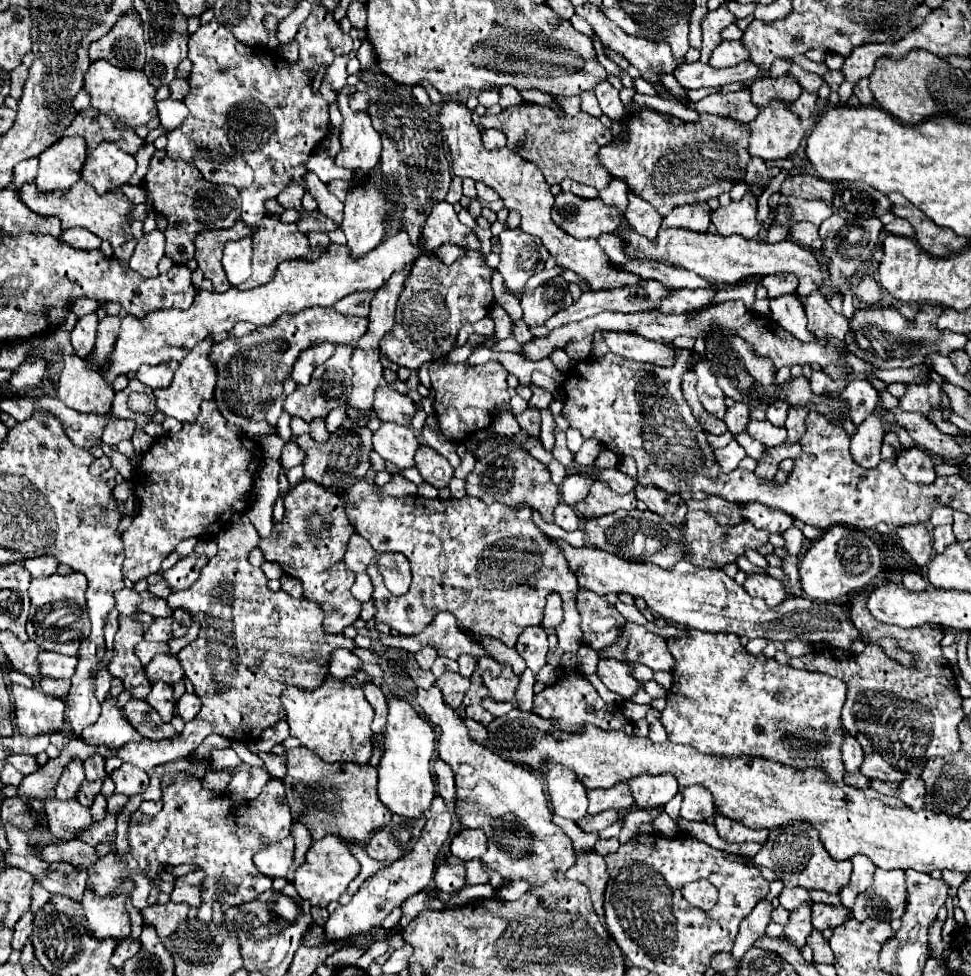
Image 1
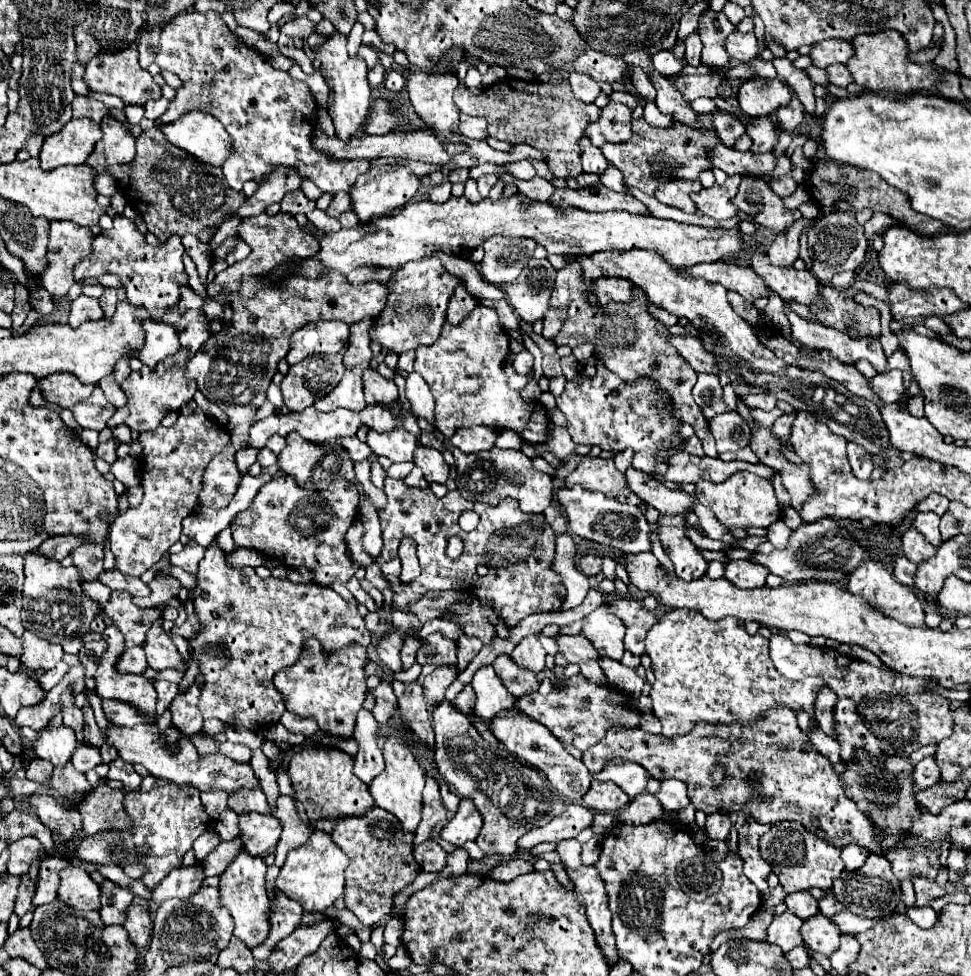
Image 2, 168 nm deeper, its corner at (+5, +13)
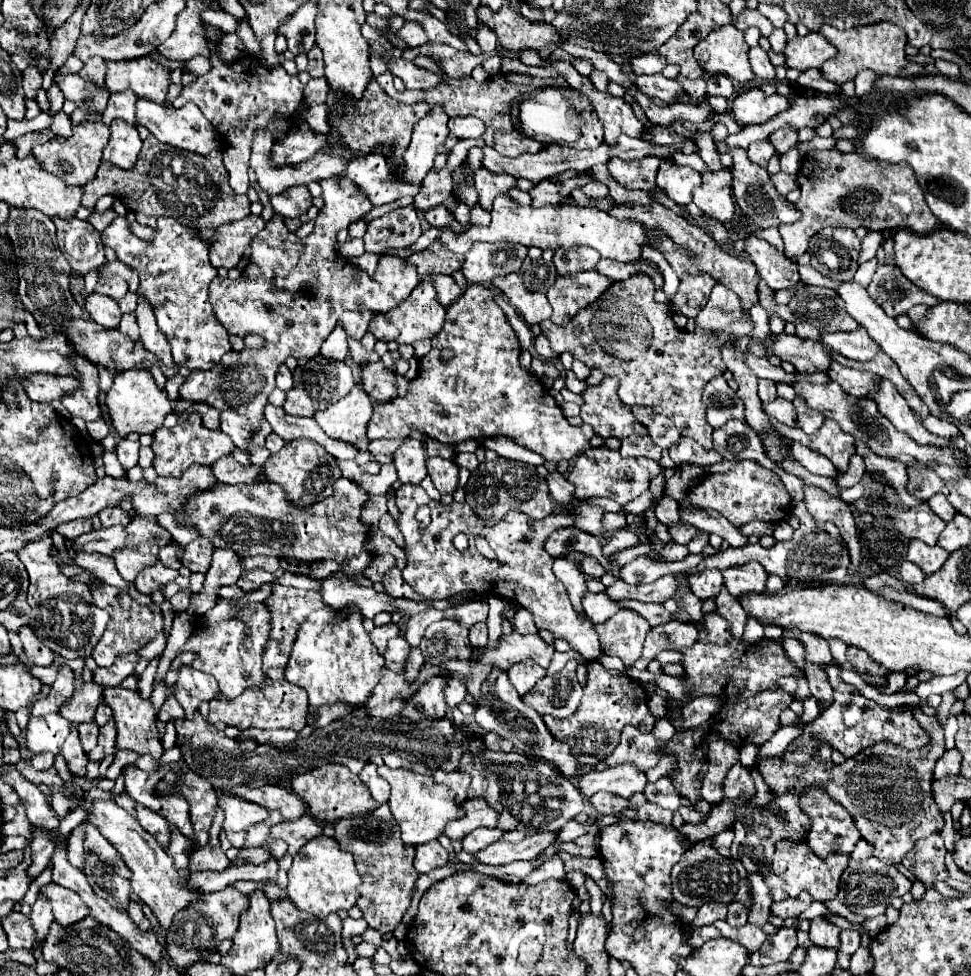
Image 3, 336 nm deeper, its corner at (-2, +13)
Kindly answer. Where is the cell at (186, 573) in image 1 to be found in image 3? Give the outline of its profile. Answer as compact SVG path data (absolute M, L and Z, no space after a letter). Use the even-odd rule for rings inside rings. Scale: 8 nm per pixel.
M200 536L200 538L192 540L192 542L186 546L182 564L184 564L186 568L190 568L192 572L202 572L202 574L206 574L208 568L210 568L210 562L212 562L212 552L214 552L214 546L210 546L210 540Z

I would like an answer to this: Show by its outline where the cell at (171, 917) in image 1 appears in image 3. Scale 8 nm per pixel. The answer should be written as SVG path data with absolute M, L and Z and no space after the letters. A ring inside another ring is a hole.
M216 810L216 816L214 816L214 824L210 828L210 840L208 844L204 844L202 848L194 850L192 858L190 858L190 864L188 868L192 872L202 872L202 870L224 870L230 860L226 858L224 850L220 848L220 840L218 840L218 834L220 834L220 824L222 824L222 810Z

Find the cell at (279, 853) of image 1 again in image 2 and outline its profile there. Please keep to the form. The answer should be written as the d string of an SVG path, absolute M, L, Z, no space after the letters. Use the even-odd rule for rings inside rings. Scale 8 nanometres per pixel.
M245 812L239 816L239 828L243 838L247 838L247 850L253 856L265 854L279 842L281 836L281 822L273 814L259 814L259 812Z

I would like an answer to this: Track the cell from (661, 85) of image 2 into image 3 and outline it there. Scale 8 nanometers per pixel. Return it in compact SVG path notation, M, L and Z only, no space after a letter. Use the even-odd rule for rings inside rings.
M716 124L710 134L712 134L712 138L718 140L716 146L718 146L718 152L720 152L720 154L732 152L732 156L734 156L734 164L732 164L732 170L734 170L734 172L732 172L732 174L734 174L736 178L734 178L734 182L732 182L732 192L734 192L734 198L736 198L740 210L744 212L744 216L746 216L750 222L754 222L758 228L770 228L770 226L780 226L780 224L784 224L784 222L796 222L796 220L798 220L798 210L794 208L792 202L788 202L782 194L778 194L778 192L774 190L774 184L772 184L770 176L768 176L768 172L766 172L764 168L760 168L760 166L754 166L754 164L746 158L746 150L742 150L742 148L732 148L732 150L730 150L726 144L722 144L722 140L728 136L726 126Z

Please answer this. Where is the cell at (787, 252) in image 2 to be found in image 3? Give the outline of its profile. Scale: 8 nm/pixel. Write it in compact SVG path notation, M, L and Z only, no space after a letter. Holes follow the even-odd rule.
M836 148L832 150L812 150L802 158L802 166L796 174L796 182L800 188L800 198L794 202L796 210L802 214L798 222L794 224L782 224L780 226L780 236L784 240L784 250L786 256L800 256L808 250L808 242L810 238L826 228L826 226L842 226L842 228L860 228L864 226L866 230L912 230L912 232L930 232L934 228L938 228L938 218L934 218L934 214L930 212L930 208L924 202L924 192L916 182L914 170L908 162L900 162L900 164L886 164L886 162L878 162L878 160L870 160L864 154L846 154L840 152Z

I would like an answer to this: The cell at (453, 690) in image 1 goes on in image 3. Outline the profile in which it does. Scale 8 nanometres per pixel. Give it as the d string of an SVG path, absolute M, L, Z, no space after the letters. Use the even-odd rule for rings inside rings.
M430 678L422 684L420 692L412 696L412 700L402 708L402 716L412 720L440 720L446 714L446 702L442 686L446 684L446 678Z

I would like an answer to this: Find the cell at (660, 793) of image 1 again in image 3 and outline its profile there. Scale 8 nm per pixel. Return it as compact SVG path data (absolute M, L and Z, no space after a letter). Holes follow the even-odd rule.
M624 764L606 770L586 770L578 776L578 788L586 798L592 798L596 792L610 792L628 798L636 792L642 792L644 786L644 772L638 772L634 766Z

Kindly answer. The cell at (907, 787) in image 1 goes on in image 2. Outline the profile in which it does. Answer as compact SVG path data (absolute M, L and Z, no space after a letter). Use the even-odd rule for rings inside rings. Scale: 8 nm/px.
M923 758L915 770L913 770L913 782L915 782L915 792L921 792L925 788L931 788L933 784L939 782L939 768L935 766L935 758Z

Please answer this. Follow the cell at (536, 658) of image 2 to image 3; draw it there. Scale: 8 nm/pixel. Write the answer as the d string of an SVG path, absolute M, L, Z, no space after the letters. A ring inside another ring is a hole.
M528 660L528 664L526 664L526 662L514 664L514 666L508 670L508 676L510 676L512 686L518 690L518 694L524 696L524 694L528 694L528 692L534 688L534 684L536 684L540 678L546 676L546 670L544 670L542 666L532 664L532 662Z

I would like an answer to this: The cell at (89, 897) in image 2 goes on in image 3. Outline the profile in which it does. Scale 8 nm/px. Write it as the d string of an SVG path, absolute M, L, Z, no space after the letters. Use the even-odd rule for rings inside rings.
M54 882L42 886L38 894L42 894L52 904L54 920L62 926L72 926L88 914L86 906L84 906L82 898L78 898L78 894L74 894L70 890L62 890L62 886L54 886Z

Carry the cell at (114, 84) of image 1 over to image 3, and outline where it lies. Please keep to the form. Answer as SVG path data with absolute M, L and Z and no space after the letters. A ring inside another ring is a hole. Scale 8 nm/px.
M152 56L136 58L134 62L108 62L106 88L122 92L132 88L136 96L146 96L158 104L166 102L170 86L170 70L162 68Z

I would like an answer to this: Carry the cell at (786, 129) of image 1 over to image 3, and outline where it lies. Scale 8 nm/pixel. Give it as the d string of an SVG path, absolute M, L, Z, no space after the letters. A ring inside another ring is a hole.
M762 140L762 142L754 142L750 148L748 148L748 160L752 164L758 164L762 168L768 166L768 160L774 156L774 148L770 146L768 140Z

